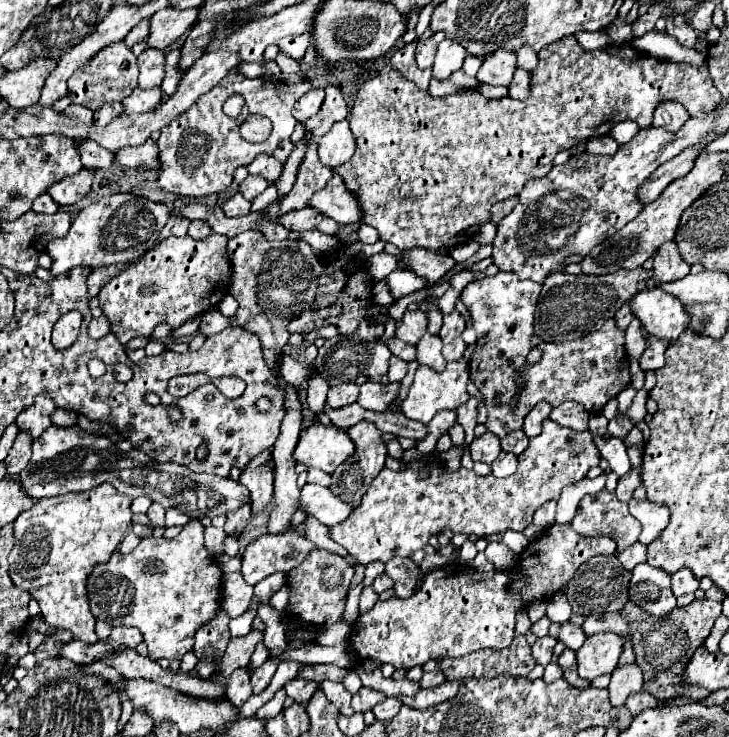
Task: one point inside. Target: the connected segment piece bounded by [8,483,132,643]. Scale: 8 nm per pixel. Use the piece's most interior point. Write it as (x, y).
(57, 542)

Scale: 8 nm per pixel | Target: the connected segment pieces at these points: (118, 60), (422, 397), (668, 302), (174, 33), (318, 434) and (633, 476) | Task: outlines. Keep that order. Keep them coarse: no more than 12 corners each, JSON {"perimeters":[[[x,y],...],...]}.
{"perimeters":[[[124,41],[100,49],[68,81],[88,109],[138,87],[136,55]],[[468,361],[420,365],[402,403],[424,425],[470,399]],[[656,285],[630,309],[650,335],[674,343],[690,321],[684,305]],[[164,7],[150,19],[148,45],[166,49],[196,21],[198,9]],[[314,423],[294,457],[334,473],[354,451],[346,429]],[[630,469],[620,477],[616,497],[630,501],[640,479],[640,469]]]}

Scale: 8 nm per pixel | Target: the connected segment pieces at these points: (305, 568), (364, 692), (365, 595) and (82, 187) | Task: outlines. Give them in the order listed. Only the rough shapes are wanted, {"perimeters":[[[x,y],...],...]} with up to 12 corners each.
{"perimeters":[[[312,551],[288,571],[288,615],[342,621],[354,567]],[[362,687],[352,695],[354,711],[370,711],[386,699],[376,689]],[[364,587],[360,595],[360,615],[372,609],[378,593]],[[82,169],[48,187],[48,195],[62,207],[82,201],[94,171]]]}

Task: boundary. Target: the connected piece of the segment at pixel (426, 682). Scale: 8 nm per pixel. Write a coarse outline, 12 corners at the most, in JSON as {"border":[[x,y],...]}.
{"border":[[438,669],[422,675],[420,687],[438,687],[444,675]]}

